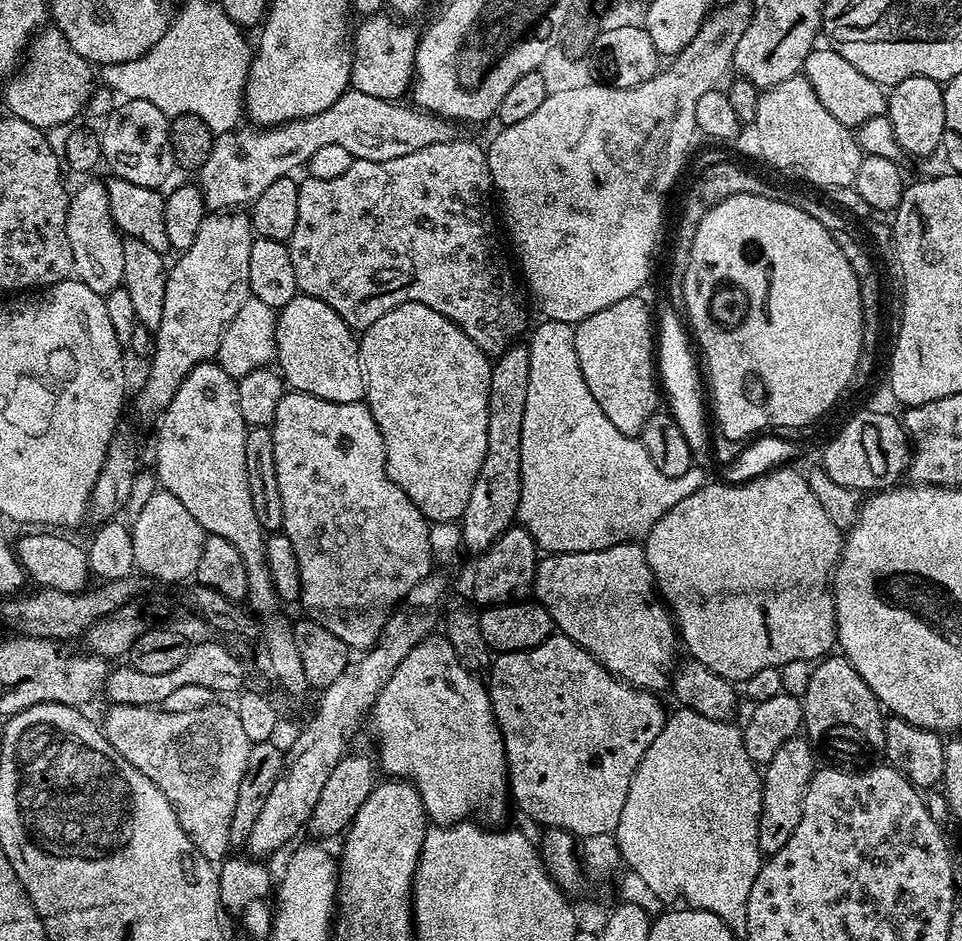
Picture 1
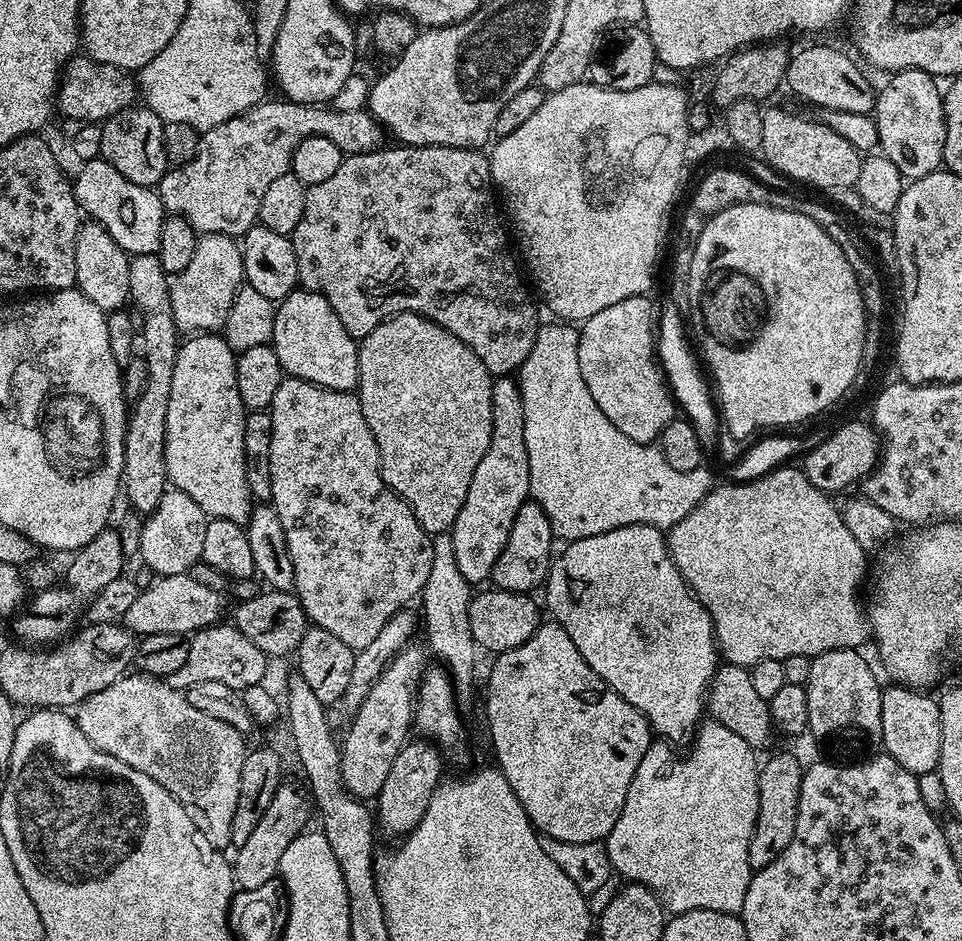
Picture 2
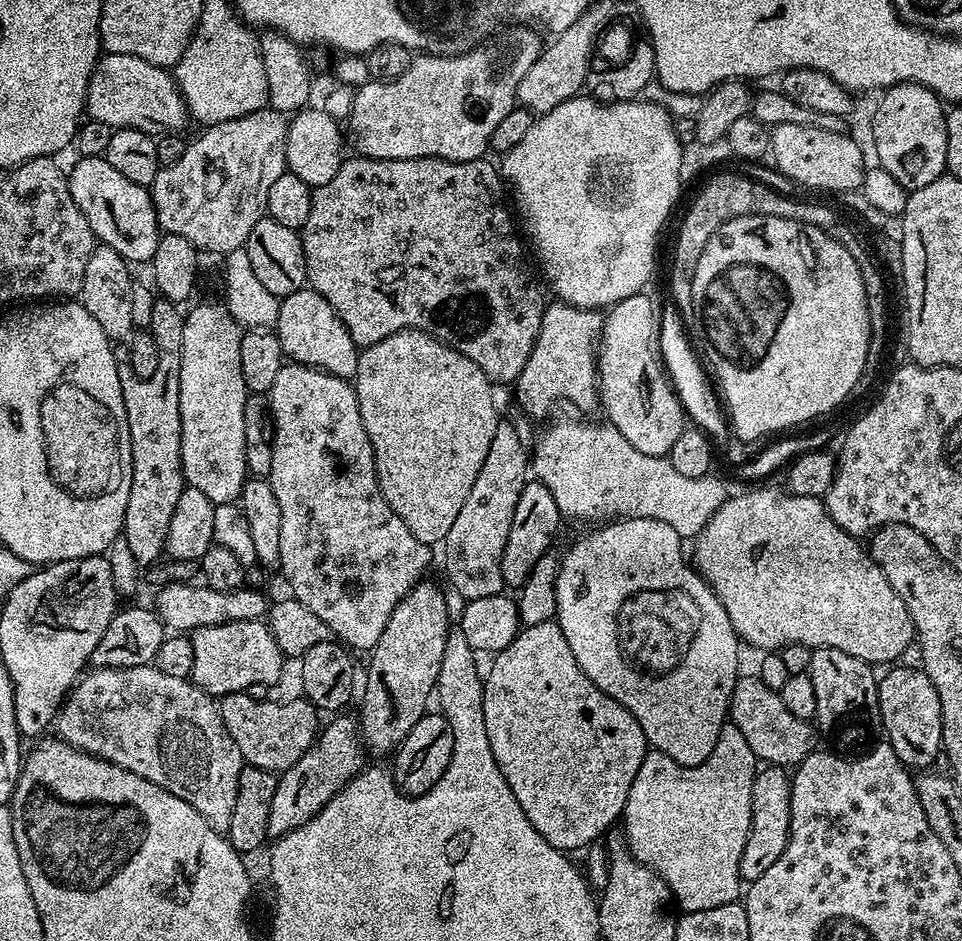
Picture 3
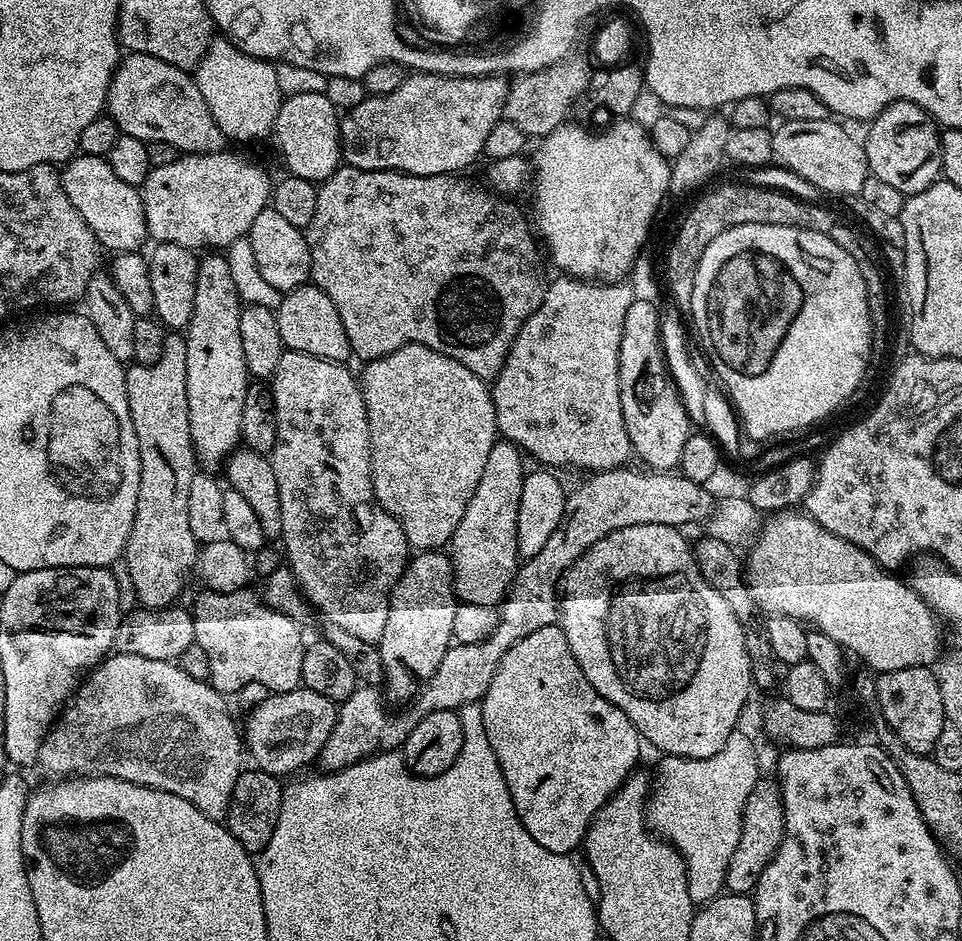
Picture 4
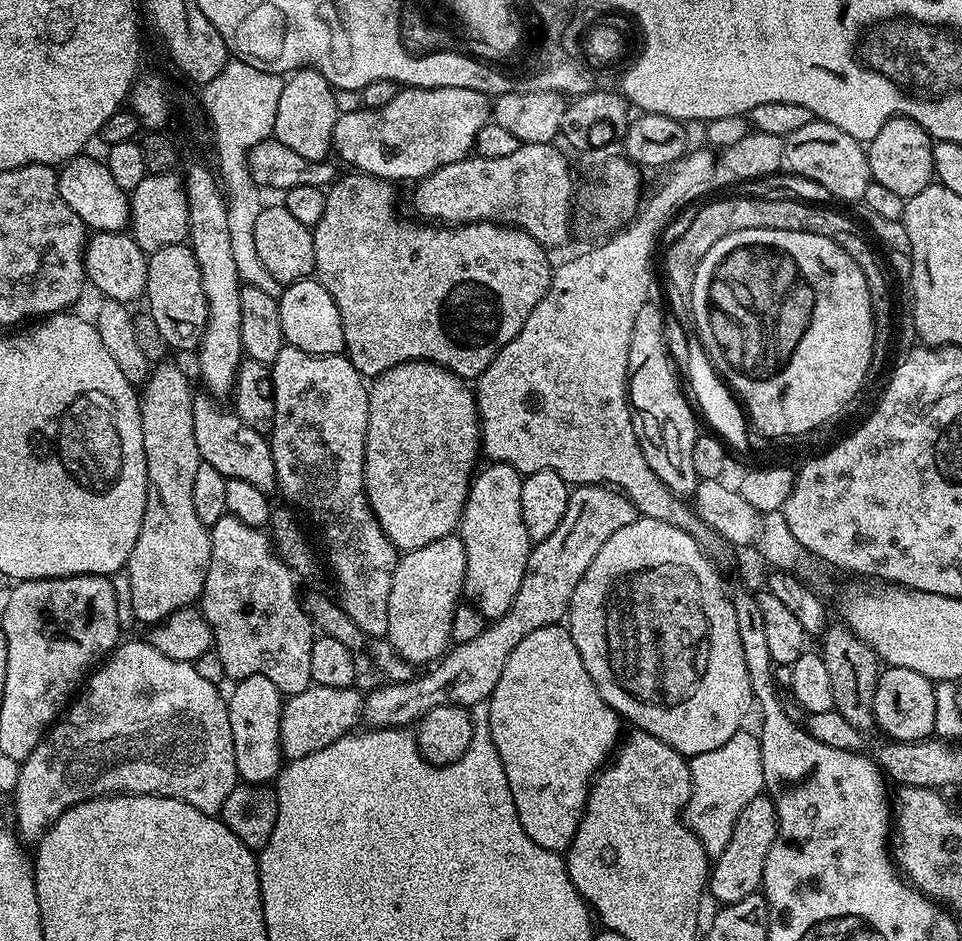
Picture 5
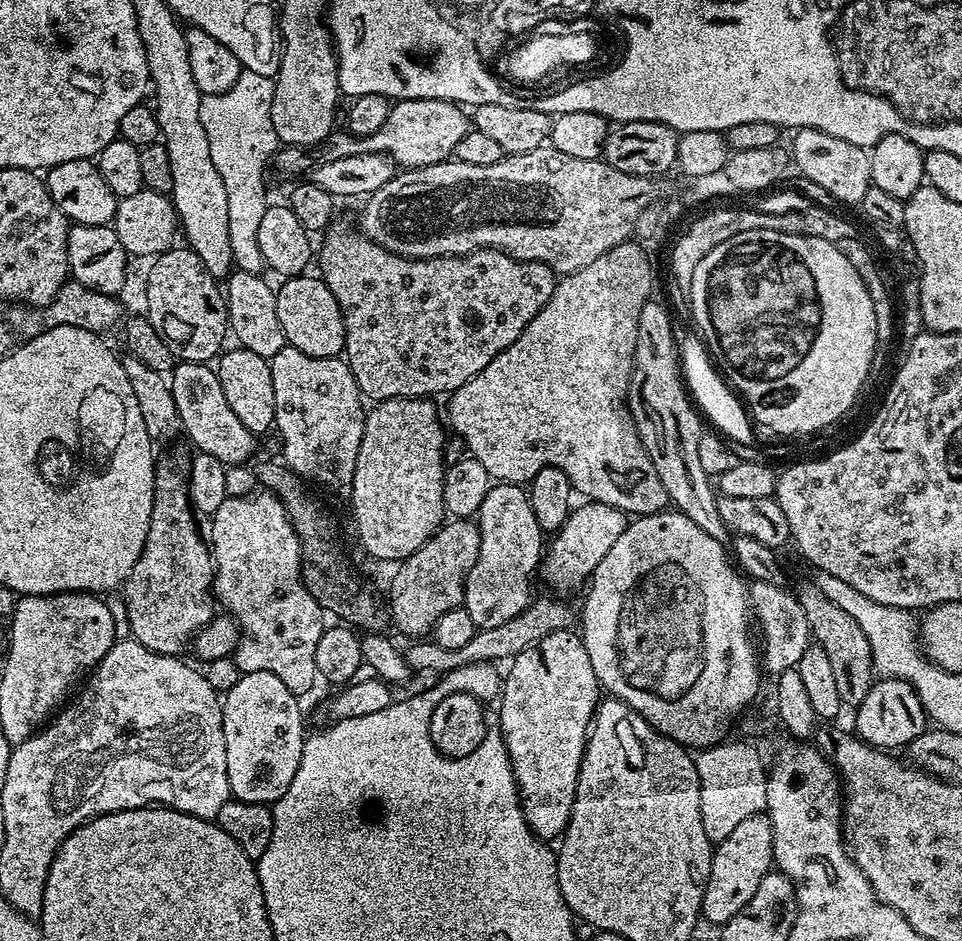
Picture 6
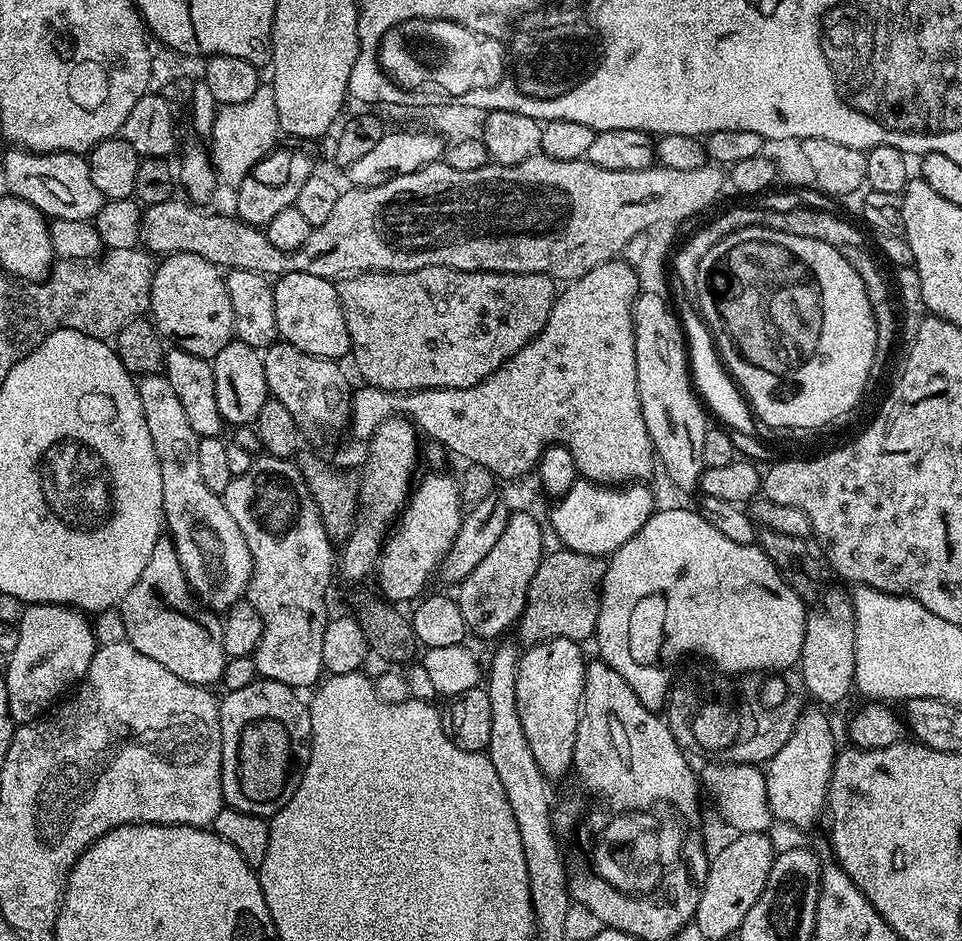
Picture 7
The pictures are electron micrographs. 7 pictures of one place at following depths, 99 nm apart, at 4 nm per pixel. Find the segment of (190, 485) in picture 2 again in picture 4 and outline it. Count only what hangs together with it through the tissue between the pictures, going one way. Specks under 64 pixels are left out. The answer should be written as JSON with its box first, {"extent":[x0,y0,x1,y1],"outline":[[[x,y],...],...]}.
{"extent":[184,250,250,470],"outline":[[[212,250],[201,255],[199,262],[194,286],[194,314],[190,314],[184,336],[186,402],[190,410],[190,438],[196,448],[197,461],[205,469],[216,470],[241,443],[242,410],[246,406],[250,377],[246,357],[242,355],[242,334],[238,334],[242,301],[230,279],[227,255]]]}

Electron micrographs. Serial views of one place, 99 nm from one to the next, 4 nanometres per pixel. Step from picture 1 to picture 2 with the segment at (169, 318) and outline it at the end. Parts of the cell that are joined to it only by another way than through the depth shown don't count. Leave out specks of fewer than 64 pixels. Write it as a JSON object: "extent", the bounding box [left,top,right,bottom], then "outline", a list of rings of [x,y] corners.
{"extent":[170,234,244,335],"outline":[[[220,234],[201,235],[189,265],[170,282],[171,306],[177,331],[187,335],[221,331],[244,281],[243,249],[237,239]]]}

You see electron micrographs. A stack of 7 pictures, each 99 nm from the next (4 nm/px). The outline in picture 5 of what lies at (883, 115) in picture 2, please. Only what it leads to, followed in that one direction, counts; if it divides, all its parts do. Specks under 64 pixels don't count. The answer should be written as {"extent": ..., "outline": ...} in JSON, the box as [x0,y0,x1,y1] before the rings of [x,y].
{"extent":[866,116,934,198],"outline":[[[893,116],[866,144],[873,181],[888,187],[889,190],[894,190],[894,194],[905,198],[926,190],[926,186],[934,180],[933,143],[932,137],[925,128],[918,126],[918,122],[905,116]]]}

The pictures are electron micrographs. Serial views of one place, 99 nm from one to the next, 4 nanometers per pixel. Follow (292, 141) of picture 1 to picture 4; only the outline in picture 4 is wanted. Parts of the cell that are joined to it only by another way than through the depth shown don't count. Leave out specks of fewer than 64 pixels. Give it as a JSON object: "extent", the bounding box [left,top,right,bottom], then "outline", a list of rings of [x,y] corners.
{"extent":[142,150,274,250],"outline":[[[221,150],[219,152],[198,152],[195,154],[180,154],[174,162],[170,162],[170,166],[158,166],[148,173],[148,177],[142,185],[142,195],[144,197],[144,213],[146,214],[146,226],[148,227],[148,235],[156,244],[177,244],[178,246],[186,246],[193,250],[224,250],[228,245],[233,244],[236,240],[242,240],[247,237],[250,226],[254,226],[254,218],[258,218],[258,214],[263,208],[269,207],[270,197],[274,187],[273,177],[268,177],[268,172],[260,164],[255,164],[252,160],[247,160],[244,156],[239,156],[236,152],[228,152],[229,150]]]}

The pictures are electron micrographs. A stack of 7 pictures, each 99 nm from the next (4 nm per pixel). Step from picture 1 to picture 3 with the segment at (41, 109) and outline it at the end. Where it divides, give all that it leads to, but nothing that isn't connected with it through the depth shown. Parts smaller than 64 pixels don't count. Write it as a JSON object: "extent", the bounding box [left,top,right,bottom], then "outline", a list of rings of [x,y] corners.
{"extent":[84,54,190,138],"outline":[[[134,54],[101,55],[88,80],[84,106],[91,119],[106,122],[114,130],[133,128],[153,138],[183,133],[183,128],[190,124],[188,107],[175,75],[169,69],[146,62],[146,58],[134,58]]]}

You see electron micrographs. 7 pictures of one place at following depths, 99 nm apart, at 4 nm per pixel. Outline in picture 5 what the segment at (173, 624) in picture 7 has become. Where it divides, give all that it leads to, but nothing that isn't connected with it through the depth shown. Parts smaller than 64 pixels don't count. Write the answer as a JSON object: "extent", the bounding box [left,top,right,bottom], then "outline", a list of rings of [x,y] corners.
{"extent":[126,362,212,626],"outline":[[[160,362],[151,369],[147,382],[142,386],[140,417],[142,418],[142,446],[146,450],[148,471],[148,501],[146,514],[142,514],[142,530],[138,530],[138,542],[130,550],[126,571],[130,578],[130,602],[134,602],[134,614],[141,625],[155,626],[178,610],[195,605],[200,599],[208,563],[212,557],[209,525],[203,524],[194,510],[194,474],[202,463],[198,454],[198,442],[194,442],[194,389],[188,385],[188,376],[176,364]]]}

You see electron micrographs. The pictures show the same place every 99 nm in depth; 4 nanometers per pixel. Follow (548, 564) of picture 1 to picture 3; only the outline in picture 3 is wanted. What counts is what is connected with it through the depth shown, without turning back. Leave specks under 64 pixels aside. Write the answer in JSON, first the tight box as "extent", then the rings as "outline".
{"extent":[556,518,740,768],"outline":[[[621,518],[615,522],[605,523],[603,526],[596,526],[589,536],[584,536],[568,553],[564,560],[559,561],[556,570],[556,614],[562,634],[566,634],[566,642],[570,642],[570,651],[574,653],[574,658],[578,658],[578,666],[582,666],[582,674],[598,686],[610,698],[614,698],[622,706],[634,714],[638,726],[642,726],[642,734],[648,739],[649,745],[655,751],[666,754],[674,762],[678,762],[684,768],[693,768],[706,758],[714,750],[718,742],[718,734],[724,728],[728,718],[728,706],[732,698],[733,688],[739,679],[740,670],[738,670],[738,646],[740,639],[734,628],[730,625],[729,615],[726,614],[725,607],[709,585],[705,582],[703,576],[686,561],[684,561],[684,548],[682,537],[674,526],[666,522],[658,522],[650,518],[634,518],[629,520]]]}

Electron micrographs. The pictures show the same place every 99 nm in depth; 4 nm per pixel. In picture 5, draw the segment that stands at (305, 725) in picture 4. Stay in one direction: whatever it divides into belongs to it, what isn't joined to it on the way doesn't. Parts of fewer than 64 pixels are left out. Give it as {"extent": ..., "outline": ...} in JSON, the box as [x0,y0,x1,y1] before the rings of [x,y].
{"extent":[280,685,363,760],"outline":[[[309,685],[304,691],[297,695],[289,697],[283,708],[283,718],[280,723],[280,750],[288,760],[297,760],[305,757],[306,754],[312,754],[320,749],[324,749],[330,742],[347,735],[353,731],[361,721],[363,715],[363,693],[358,692],[355,687],[328,687]]]}

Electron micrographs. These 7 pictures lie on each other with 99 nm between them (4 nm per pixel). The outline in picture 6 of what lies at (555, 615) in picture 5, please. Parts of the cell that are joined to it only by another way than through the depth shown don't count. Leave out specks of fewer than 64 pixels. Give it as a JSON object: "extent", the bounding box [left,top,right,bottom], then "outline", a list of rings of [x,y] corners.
{"extent":[538,502,629,594],"outline":[[[580,502],[568,513],[566,522],[547,541],[538,569],[539,579],[549,584],[556,594],[579,593],[592,578],[592,572],[606,558],[606,550],[618,542],[622,530],[629,526],[629,517],[614,506],[602,502]]]}

